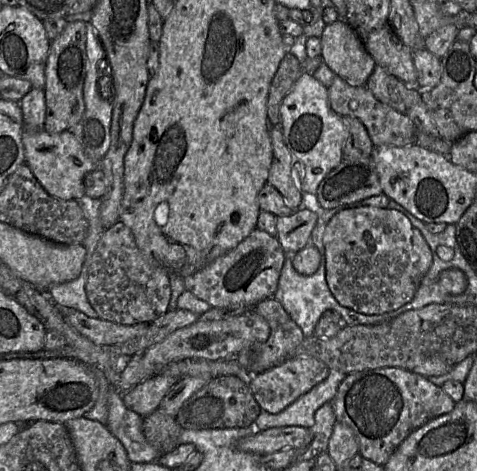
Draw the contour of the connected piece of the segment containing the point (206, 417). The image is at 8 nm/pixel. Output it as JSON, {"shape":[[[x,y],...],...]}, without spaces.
{"shape":[[[221,375],[212,378],[186,400],[175,420],[182,429],[188,430],[244,428],[256,420],[261,410],[249,388],[248,380],[235,375]]]}

